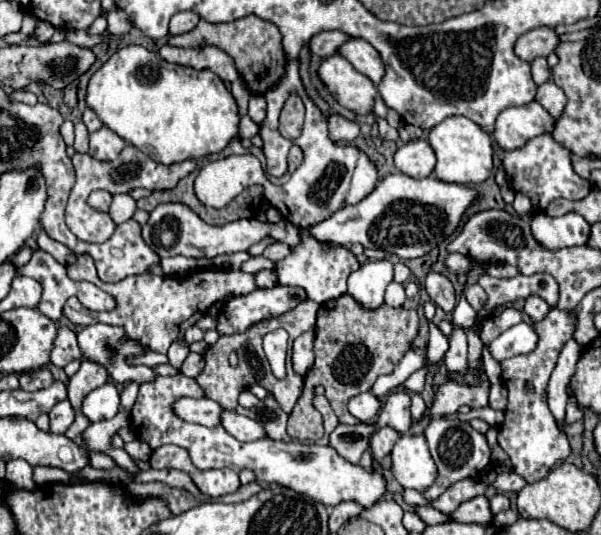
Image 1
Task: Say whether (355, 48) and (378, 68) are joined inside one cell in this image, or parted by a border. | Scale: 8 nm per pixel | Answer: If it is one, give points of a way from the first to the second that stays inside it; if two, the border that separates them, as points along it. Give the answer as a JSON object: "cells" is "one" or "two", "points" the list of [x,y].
{"cells":"one","points":[[366,56]]}

